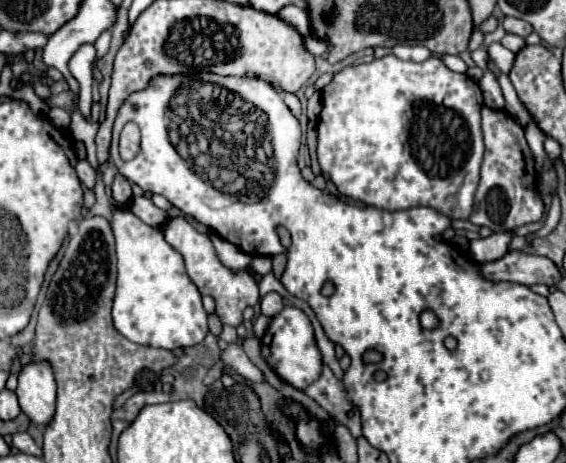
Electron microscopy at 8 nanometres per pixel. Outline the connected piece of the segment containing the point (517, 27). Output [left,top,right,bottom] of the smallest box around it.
[503,18,533,38]

